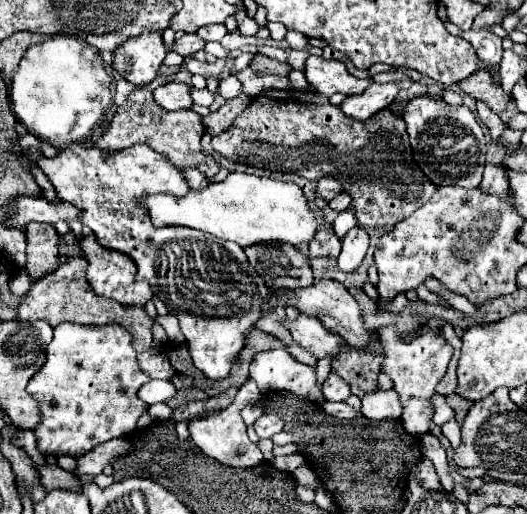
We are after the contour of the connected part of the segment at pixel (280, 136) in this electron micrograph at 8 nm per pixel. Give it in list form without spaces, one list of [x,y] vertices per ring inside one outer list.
[[[263,90],[251,104],[233,120],[233,124],[211,138],[211,146],[217,154],[233,162],[245,162],[253,168],[291,172],[307,180],[319,180],[321,176],[333,176],[345,194],[351,196],[349,208],[361,226],[393,226],[397,220],[411,216],[421,204],[433,196],[437,190],[419,166],[413,162],[413,152],[409,148],[409,138],[405,132],[405,122],[395,116],[389,108],[379,110],[369,120],[353,120],[341,112],[339,106],[329,104],[329,98],[309,92],[309,90]]]

